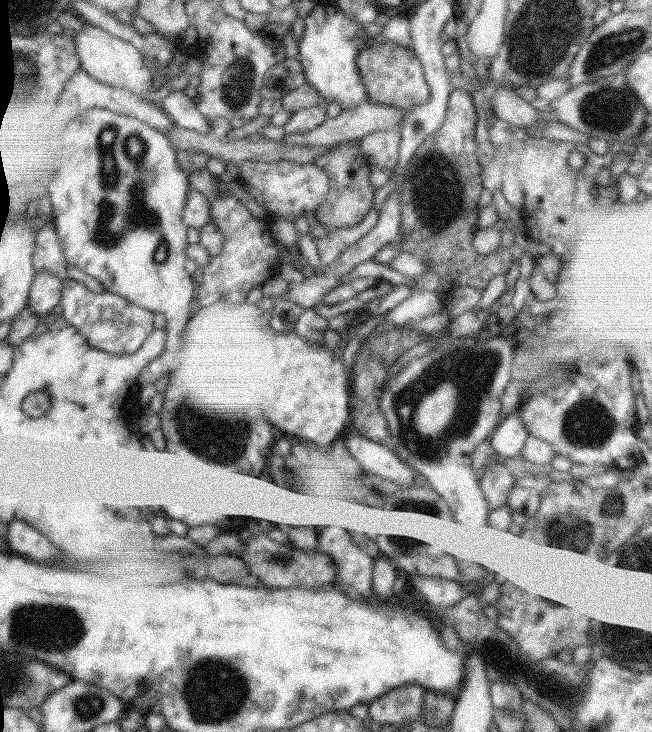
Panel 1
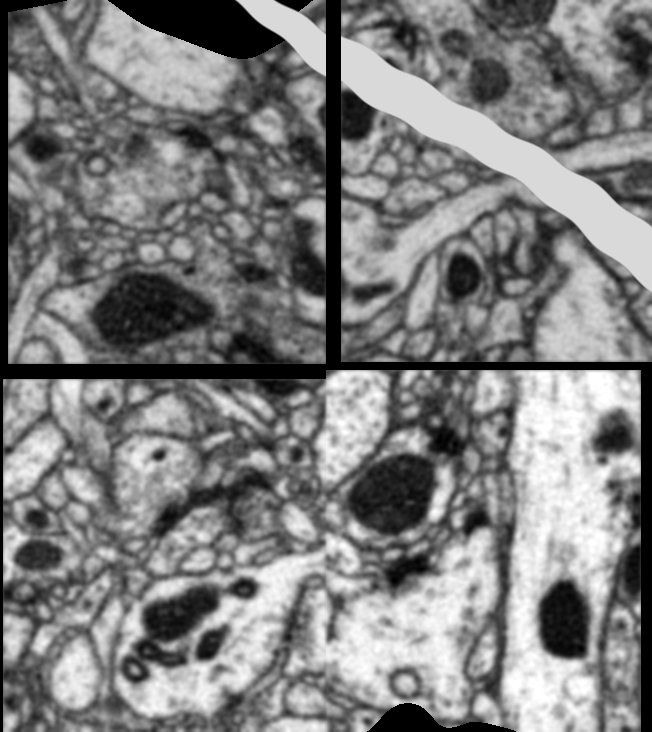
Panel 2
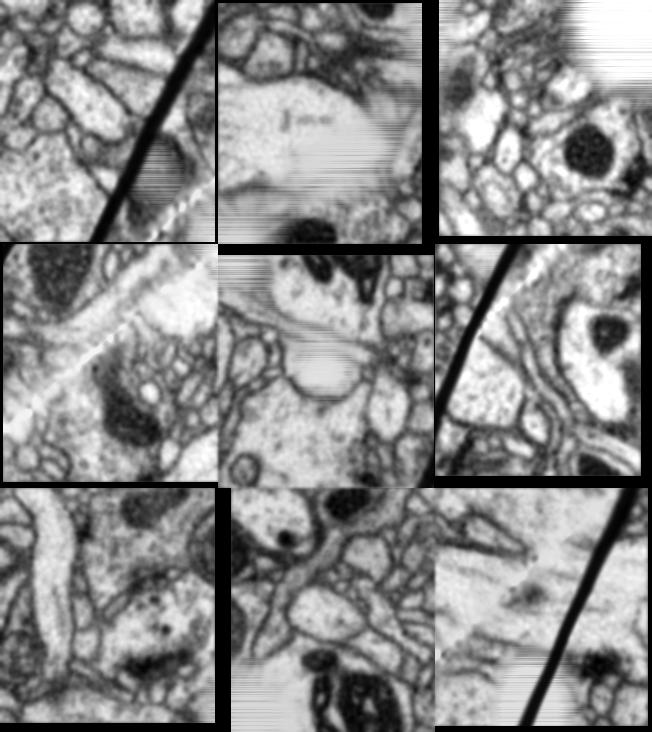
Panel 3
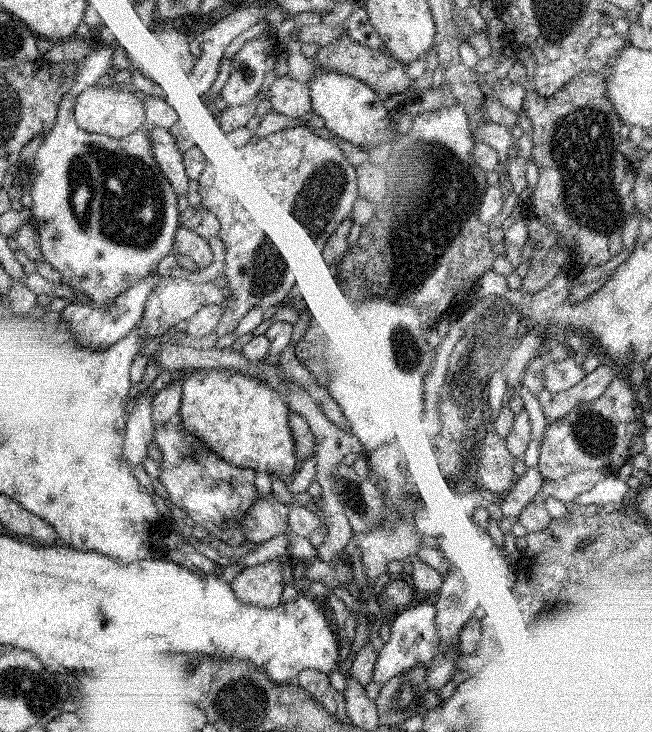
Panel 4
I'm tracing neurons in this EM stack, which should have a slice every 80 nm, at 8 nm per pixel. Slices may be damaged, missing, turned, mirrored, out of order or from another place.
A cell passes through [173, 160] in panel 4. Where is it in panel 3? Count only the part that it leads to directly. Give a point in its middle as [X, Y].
[387, 653]

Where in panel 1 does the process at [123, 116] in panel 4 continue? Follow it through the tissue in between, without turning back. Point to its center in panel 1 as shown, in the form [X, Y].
[113, 61]

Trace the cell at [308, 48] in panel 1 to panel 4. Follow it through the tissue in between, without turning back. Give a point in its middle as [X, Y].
[349, 106]

